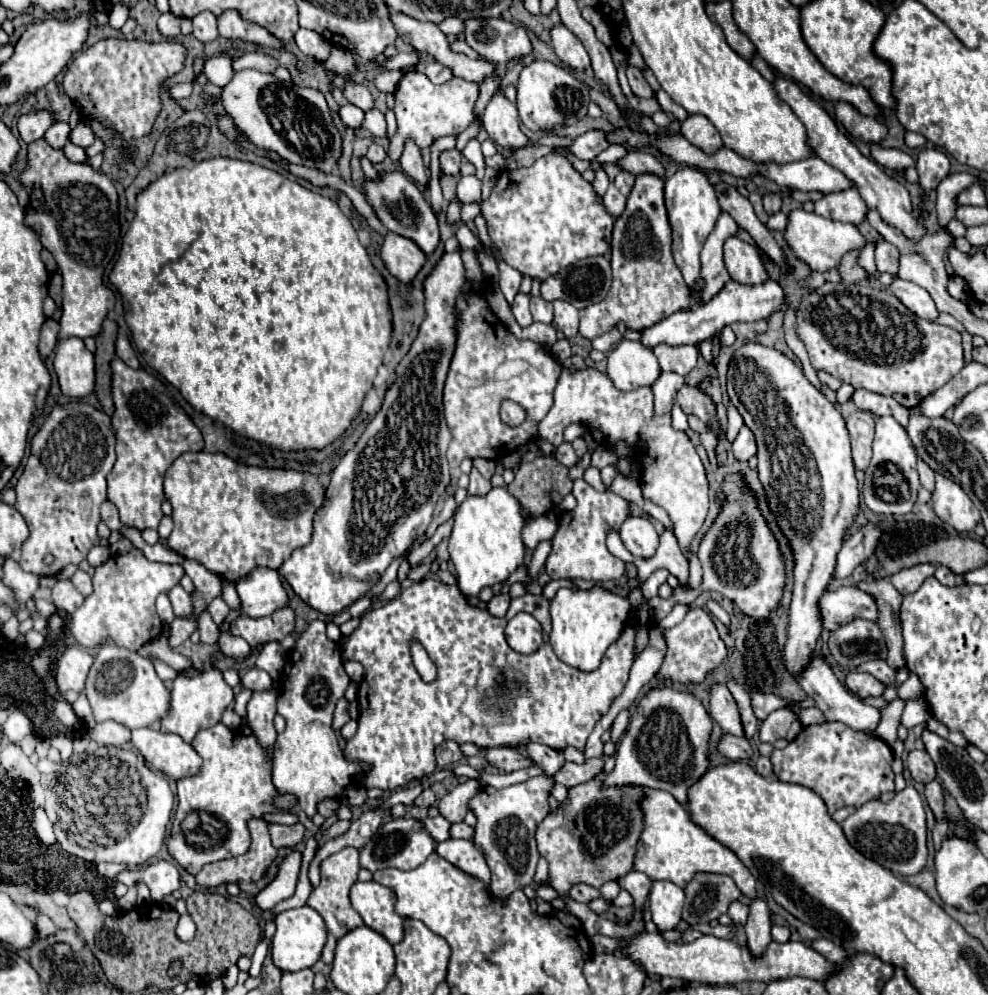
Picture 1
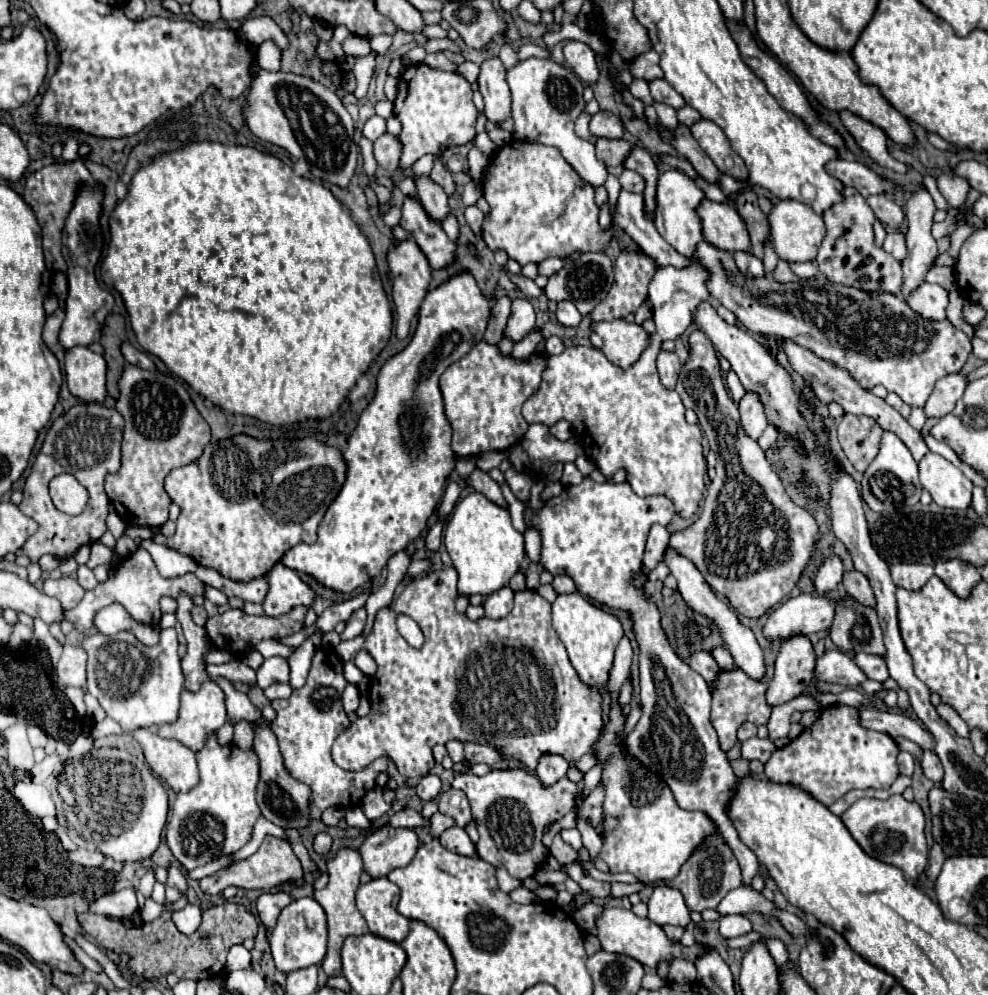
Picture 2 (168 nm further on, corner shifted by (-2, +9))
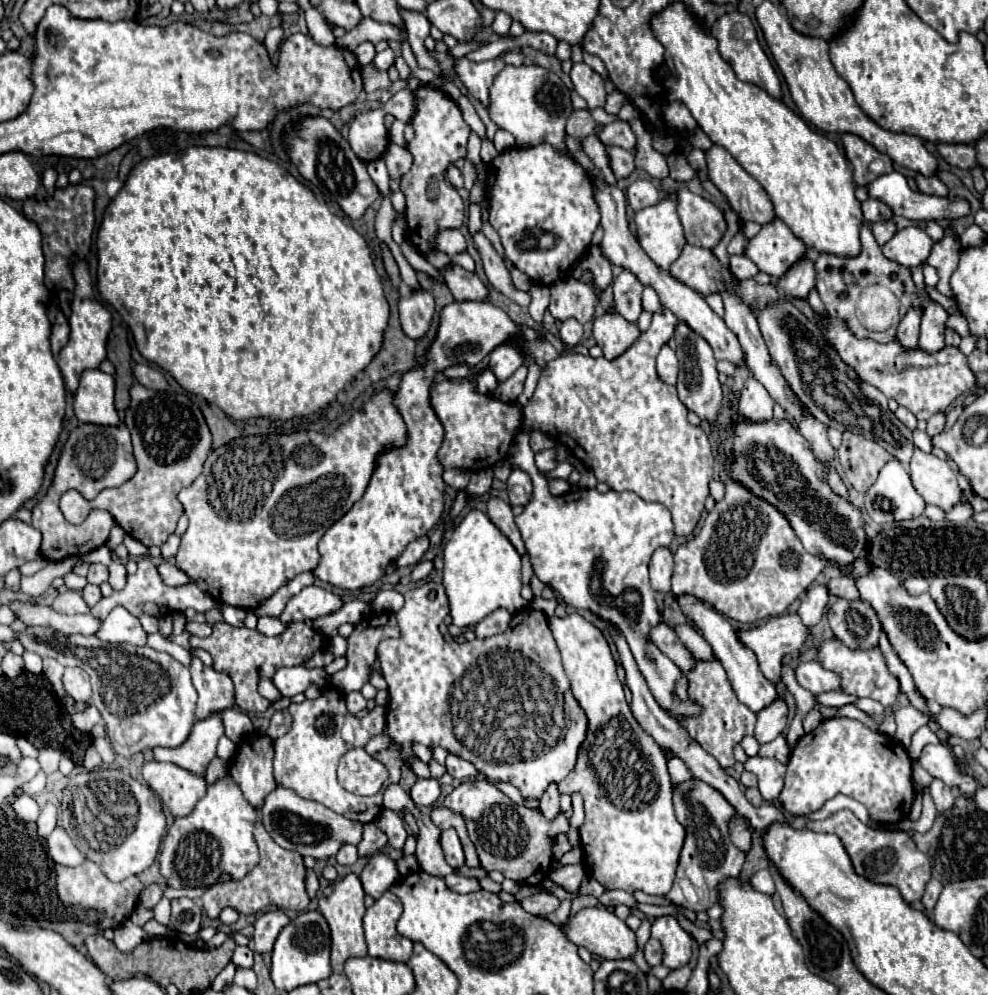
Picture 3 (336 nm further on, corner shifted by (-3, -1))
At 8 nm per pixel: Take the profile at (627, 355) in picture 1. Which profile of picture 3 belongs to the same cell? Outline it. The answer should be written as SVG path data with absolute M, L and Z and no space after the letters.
M605 312L593 320L593 336L605 358L617 358L617 354L623 354L639 334L637 324L625 320L617 312Z

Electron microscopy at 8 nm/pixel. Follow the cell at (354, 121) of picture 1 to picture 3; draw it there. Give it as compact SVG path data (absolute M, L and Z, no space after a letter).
M387 48L385 52L379 52L377 56L375 56L375 60L373 60L373 64L381 70L381 68L389 68L391 64L395 62L395 52L391 50L391 48Z

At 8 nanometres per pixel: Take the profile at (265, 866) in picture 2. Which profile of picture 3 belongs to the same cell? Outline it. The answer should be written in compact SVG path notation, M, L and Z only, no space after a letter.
M261 820L255 822L253 834L255 834L255 840L259 844L261 862L243 880L237 880L237 882L229 880L229 882L215 884L215 886L207 888L205 894L201 896L203 910L207 912L207 916L211 920L217 920L221 910L227 908L227 906L235 908L239 914L245 914L245 916L257 914L257 912L265 910L265 906L279 906L281 910L293 910L293 912L305 912L307 906L309 906L309 898L307 898L307 892L305 892L307 870L305 870L305 864L303 864L303 856L275 844L273 838L263 828Z

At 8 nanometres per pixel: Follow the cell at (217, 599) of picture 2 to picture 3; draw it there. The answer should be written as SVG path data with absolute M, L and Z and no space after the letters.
M221 604L221 614L223 614L225 622L231 624L231 626L235 626L235 628L241 628L243 622L245 622L245 610L237 610L235 606Z

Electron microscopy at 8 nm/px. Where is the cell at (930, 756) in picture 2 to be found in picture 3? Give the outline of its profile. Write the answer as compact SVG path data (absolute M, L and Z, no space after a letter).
M933 780L933 784L929 786L929 792L931 792L931 798L935 802L935 808L939 814L947 812L953 808L955 804L955 796L953 796L953 790L949 790L949 786L945 786L941 780Z

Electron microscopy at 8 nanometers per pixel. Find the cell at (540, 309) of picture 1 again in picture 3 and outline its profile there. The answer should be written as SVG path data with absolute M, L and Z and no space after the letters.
M479 230L473 234L473 242L481 254L481 260L483 260L483 268L487 268L487 278L489 282L493 284L495 290L499 290L501 294L505 294L507 298L511 298L515 304L519 306L529 306L531 298L527 292L521 292L513 286L511 282L511 274L509 270L505 268L503 260L499 258L499 254L495 252L495 248L491 246L491 242L485 238L485 234Z

